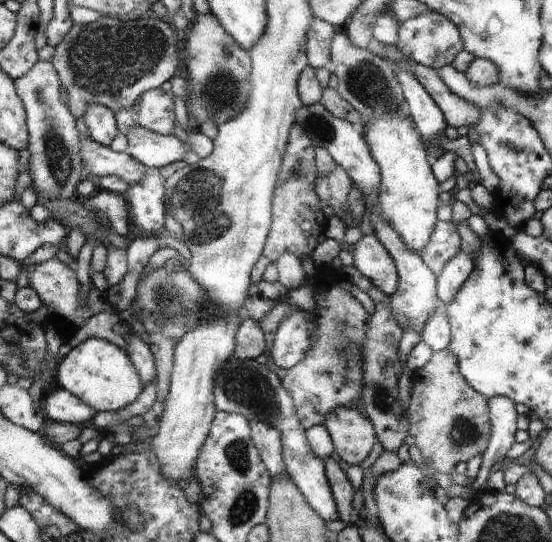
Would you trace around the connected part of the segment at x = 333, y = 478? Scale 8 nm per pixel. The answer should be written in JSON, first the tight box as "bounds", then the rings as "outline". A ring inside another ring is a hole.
{"bounds":[326,458,361,525],"outline":[[[327,458],[326,473],[330,483],[331,493],[334,495],[339,520],[352,525],[354,521],[359,521],[361,515],[352,509],[352,495],[354,489],[348,481],[348,477],[344,475],[344,471],[340,469],[340,465],[336,463],[336,459]]]}

